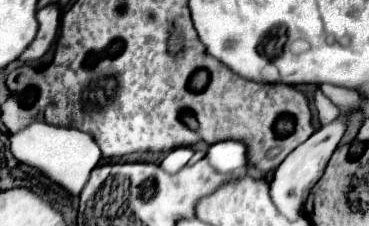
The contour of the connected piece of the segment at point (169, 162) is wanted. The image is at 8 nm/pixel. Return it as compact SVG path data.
M174 148L174 150L170 150L170 152L166 154L166 158L160 162L160 166L162 166L166 172L174 174L174 172L178 172L184 164L188 164L188 160L190 160L190 148Z

